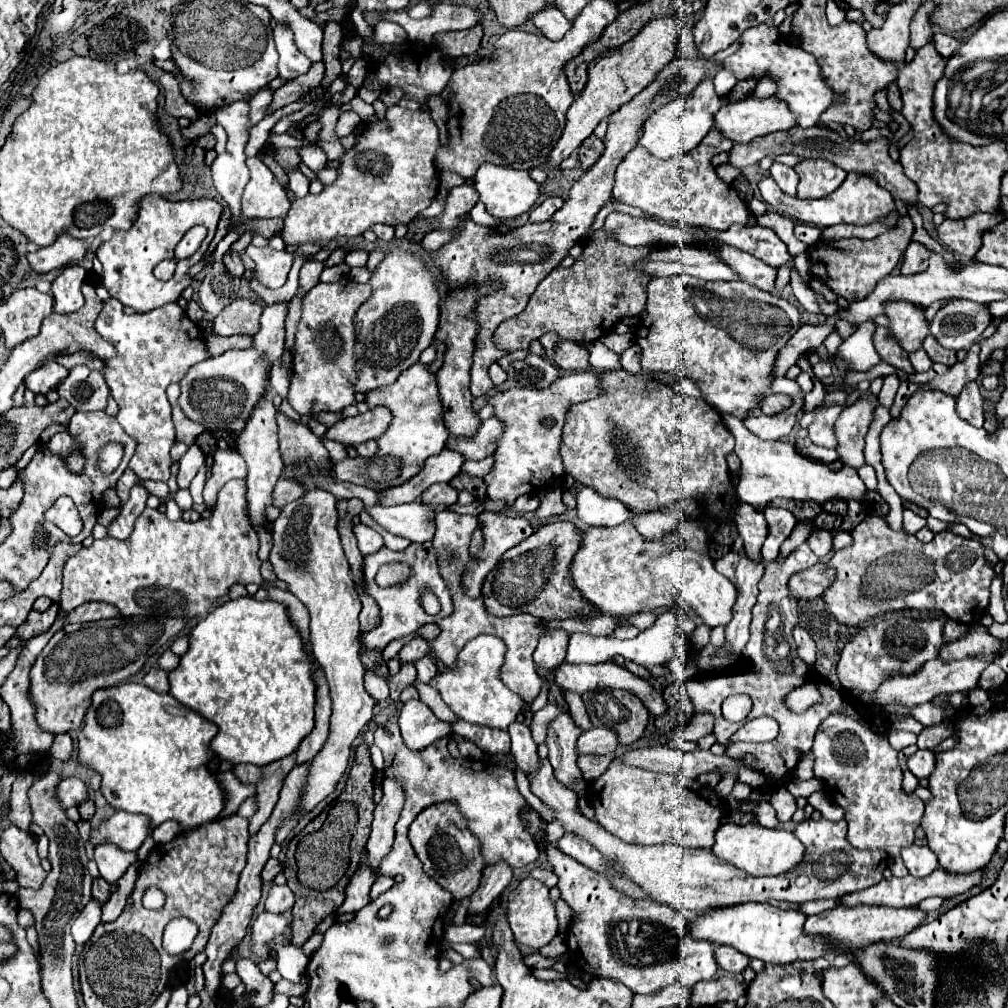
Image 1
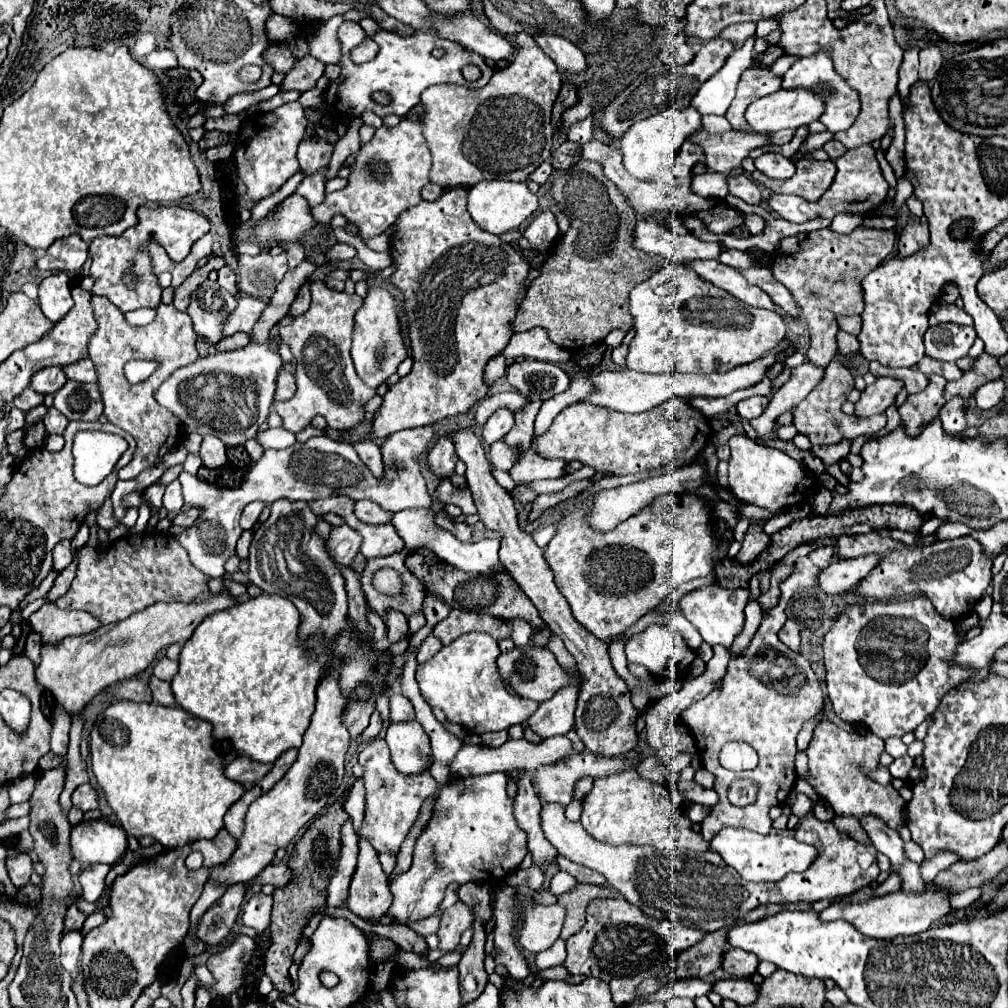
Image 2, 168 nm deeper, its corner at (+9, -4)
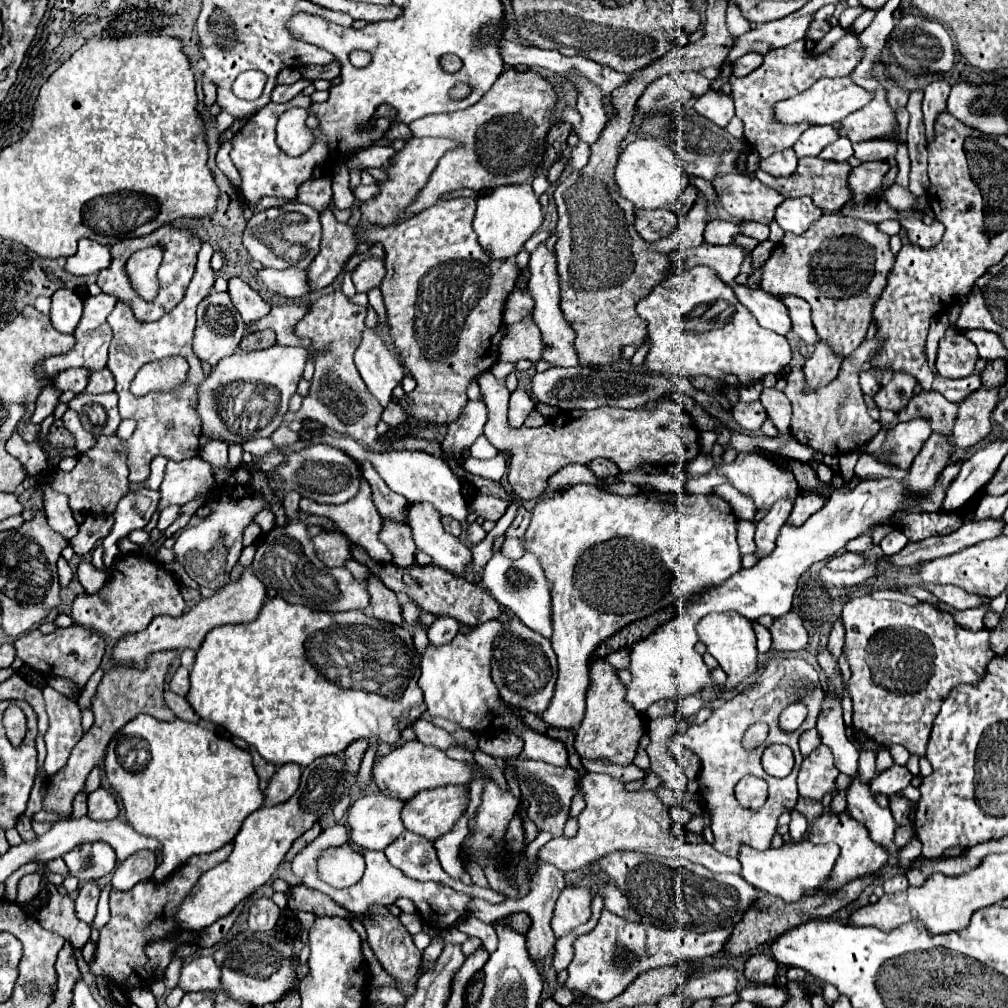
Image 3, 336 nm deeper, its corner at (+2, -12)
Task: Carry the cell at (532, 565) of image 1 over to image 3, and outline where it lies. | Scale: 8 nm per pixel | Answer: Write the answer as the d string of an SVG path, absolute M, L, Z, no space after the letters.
M356 546L352 548L352 556L362 562L364 566L368 566L374 574L380 576L380 580L394 592L402 592L406 596L410 596L422 610L432 612L432 614L440 614L440 616L454 616L458 622L466 624L466 626L476 626L482 624L486 620L494 620L502 614L502 606L488 594L484 592L480 586L468 582L466 578L454 576L446 570L440 570L438 566L418 566L414 564L412 568L398 568L394 564L382 564L372 560L364 548Z

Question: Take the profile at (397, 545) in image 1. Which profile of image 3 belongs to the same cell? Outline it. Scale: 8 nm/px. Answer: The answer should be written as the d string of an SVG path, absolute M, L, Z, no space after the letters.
M362 478L362 484L360 484L360 492L358 492L352 500L348 500L348 502L336 506L336 504L316 504L316 502L312 502L312 500L308 500L308 498L302 498L302 500L300 500L300 510L306 512L306 514L318 514L318 516L330 518L332 522L336 522L336 526L338 526L340 530L350 530L350 532L344 532L344 534L350 534L350 540L352 540L354 544L362 546L374 560L378 560L378 562L392 562L392 552L390 552L390 550L380 542L380 538L378 538L380 528L382 528L382 518L380 518L380 514L376 512L376 506L374 506L374 502L372 502L370 484L368 484L364 478Z

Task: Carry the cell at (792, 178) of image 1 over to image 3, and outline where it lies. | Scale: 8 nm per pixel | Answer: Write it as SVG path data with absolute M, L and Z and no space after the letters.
M786 148L784 152L774 152L768 158L760 160L760 168L772 176L790 176L796 170L796 154L792 148Z

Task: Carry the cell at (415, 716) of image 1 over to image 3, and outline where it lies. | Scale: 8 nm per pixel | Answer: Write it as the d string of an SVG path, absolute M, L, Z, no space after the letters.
M418 740L406 742L394 748L390 754L376 758L372 766L372 778L374 778L376 788L384 792L386 796L392 796L398 800L410 800L420 790L430 790L430 788L448 786L448 784L468 784L476 776L486 776L486 772L482 768L476 770L474 766L450 760L442 750L424 746Z

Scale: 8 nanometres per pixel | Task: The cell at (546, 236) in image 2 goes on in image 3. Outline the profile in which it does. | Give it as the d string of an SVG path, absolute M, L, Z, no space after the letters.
M540 244L536 248L536 252L530 254L530 262L528 262L528 270L530 270L530 280L528 280L528 290L534 298L534 322L540 328L542 340L544 340L544 352L542 352L542 360L548 362L550 366L578 366L578 356L574 350L574 330L572 326L566 322L562 310L560 310L560 286L558 286L558 274L556 274L556 256L552 252L548 252L548 248L544 244Z

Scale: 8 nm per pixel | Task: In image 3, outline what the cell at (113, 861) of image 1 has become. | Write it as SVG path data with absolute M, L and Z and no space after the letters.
M88 882L82 886L78 900L76 900L76 916L88 924L92 924L96 916L96 904L98 904L100 888L94 882Z

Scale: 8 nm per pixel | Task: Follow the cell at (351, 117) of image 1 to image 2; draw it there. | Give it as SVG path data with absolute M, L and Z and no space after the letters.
M305 136L305 140L301 140L299 152L297 152L301 170L305 170L307 174L313 174L315 170L327 166L333 150L335 150L333 142L327 142L325 138L319 138L319 136L315 136L315 138Z

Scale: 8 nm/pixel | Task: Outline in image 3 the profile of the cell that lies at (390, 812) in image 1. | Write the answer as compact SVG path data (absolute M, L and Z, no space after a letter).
M372 906L366 914L366 932L368 932L368 942L370 942L376 958L380 960L382 968L396 980L396 988L404 996L412 996L412 992L416 990L416 980L420 976L422 952L414 946L408 930L398 922L396 916L390 914L390 910L386 906L376 906L376 908Z

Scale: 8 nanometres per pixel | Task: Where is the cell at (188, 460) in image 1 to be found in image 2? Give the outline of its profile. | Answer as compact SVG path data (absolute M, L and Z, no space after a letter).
M179 480L171 482L165 490L165 496L163 496L163 506L167 508L169 514L177 514L183 506L183 496L181 496L181 484Z

